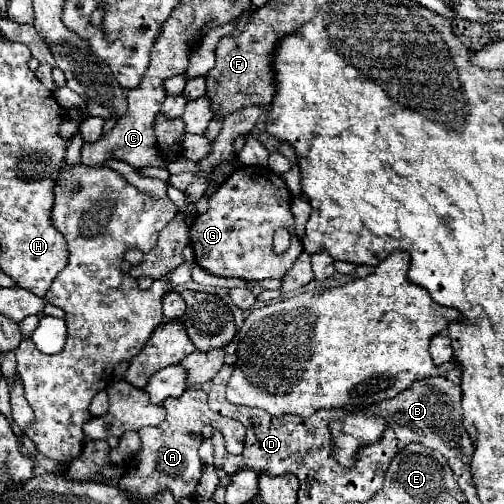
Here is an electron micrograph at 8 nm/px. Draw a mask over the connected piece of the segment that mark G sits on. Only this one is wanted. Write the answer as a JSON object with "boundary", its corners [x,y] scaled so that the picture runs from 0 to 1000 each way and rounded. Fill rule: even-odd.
{"boundary":[[[470,331],[419,387],[415,419],[379,446],[379,490],[391,526],[438,550],[482,550],[490,558],[558,554],[601,498],[593,470],[581,462],[573,411],[577,383],[550,343],[534,331]],[[554,450],[577,462],[577,486],[558,506],[542,498],[542,462]]]}

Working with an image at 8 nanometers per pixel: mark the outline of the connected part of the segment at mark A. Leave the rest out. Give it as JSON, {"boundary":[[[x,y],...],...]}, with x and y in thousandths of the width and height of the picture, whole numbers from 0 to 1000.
{"boundary":[[[375,768],[359,788],[331,792],[323,808],[331,812],[331,831],[312,847],[284,847],[276,855],[280,895],[256,915],[248,950],[236,954],[236,966],[264,986],[280,982],[284,990],[300,990],[308,978],[323,970],[335,970],[347,990],[387,982],[387,966],[395,958],[403,931],[403,919],[391,903],[391,891],[399,883],[395,859],[403,843],[419,843],[427,855],[442,859],[450,899],[458,903],[482,899],[486,847],[470,833],[427,823],[411,804],[411,780],[403,772]]]}

